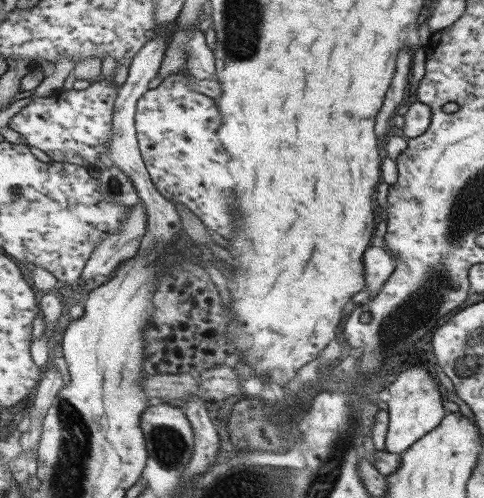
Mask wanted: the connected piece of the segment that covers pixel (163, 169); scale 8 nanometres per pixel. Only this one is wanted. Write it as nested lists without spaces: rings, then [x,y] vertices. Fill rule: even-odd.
[[[183,76],[168,77],[157,88],[148,89],[136,101],[135,128],[136,138],[140,154],[151,182],[157,192],[172,203],[184,204],[192,214],[212,231],[222,236],[228,236],[228,232],[236,226],[238,218],[234,218],[234,204],[232,204],[232,178],[226,168],[228,154],[220,148],[220,140],[216,138],[216,128],[222,124],[218,116],[218,106],[213,98],[191,90],[189,80]]]

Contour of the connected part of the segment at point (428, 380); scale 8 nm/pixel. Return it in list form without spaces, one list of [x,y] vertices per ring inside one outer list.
[[[420,364],[404,370],[388,388],[390,393],[390,400],[387,402],[389,425],[385,446],[388,453],[402,454],[411,449],[415,442],[426,433],[432,432],[432,429],[442,424],[446,410],[442,404],[442,394],[438,390],[438,384],[428,374],[428,370],[422,368]]]

